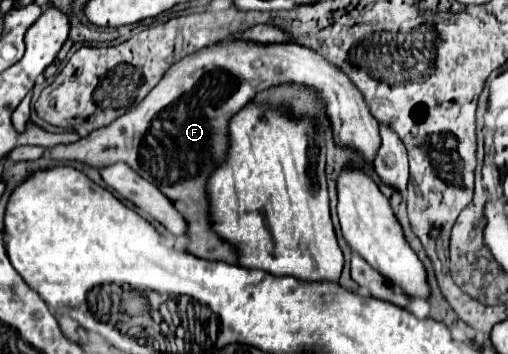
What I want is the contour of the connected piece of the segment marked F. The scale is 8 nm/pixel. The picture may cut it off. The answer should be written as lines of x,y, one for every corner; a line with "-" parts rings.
256,24
248,30
242,30
240,34
232,34
222,42
230,44
214,44
176,62
164,74
164,78
150,90
150,94
142,102
134,104
124,116
80,138
80,142
52,148
52,158
80,160
94,168
106,164
110,166
114,162
126,162
134,172
152,182
184,216
188,224
186,250
190,254
204,260
224,258
224,262
232,264
236,262
236,252
230,244
220,240
210,230
206,178
210,178
212,170
222,162
226,154
228,122
232,114
236,114
242,106
254,100
258,92
284,82
296,82
314,86
322,96
328,96
330,106
334,106
334,112
328,112
328,116
332,120
334,138
340,146
354,146
362,152
362,156
368,162
372,162
372,158
376,156
374,168
380,180
384,180
388,186
396,190
406,190
406,148
388,124
380,124
378,136
378,122
370,114
370,108
366,106
362,92
348,78
348,74
344,74
340,68
336,68
320,54
296,44
288,44
296,42
296,38
272,24

